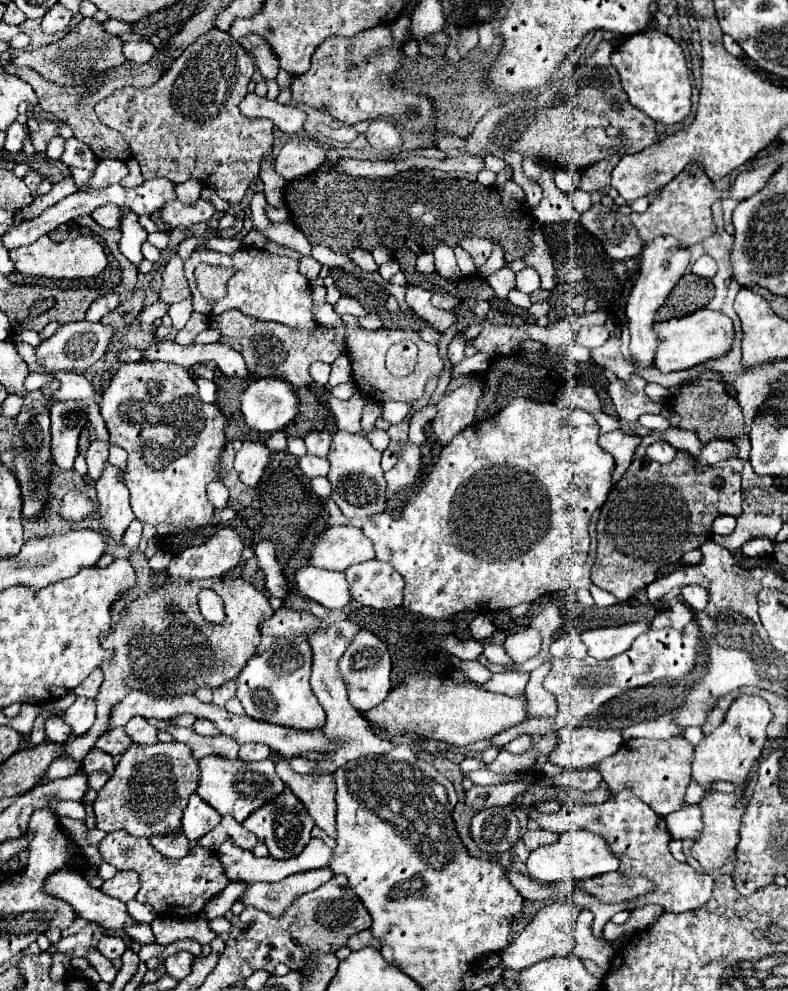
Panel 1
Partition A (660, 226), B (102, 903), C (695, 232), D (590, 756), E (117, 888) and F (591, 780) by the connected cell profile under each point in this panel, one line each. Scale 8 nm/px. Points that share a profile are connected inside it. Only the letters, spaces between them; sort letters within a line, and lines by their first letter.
A C
B
D
E
F

